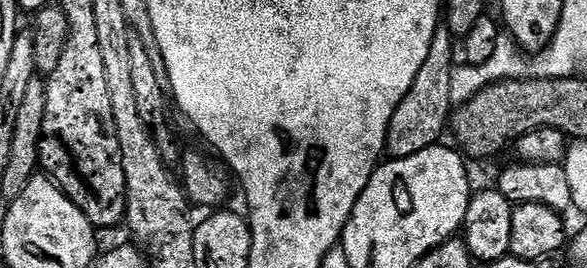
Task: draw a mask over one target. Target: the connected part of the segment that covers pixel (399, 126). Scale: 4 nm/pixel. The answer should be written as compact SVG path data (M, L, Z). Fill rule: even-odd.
M440 28L432 36L432 48L428 48L428 57L420 67L420 72L416 72L416 80L412 80L408 96L400 100L390 121L386 150L391 159L416 156L416 152L424 152L424 148L435 145L445 130L447 133L452 122L452 111L456 106L452 100L452 72L456 65L454 45L454 35L445 28Z

